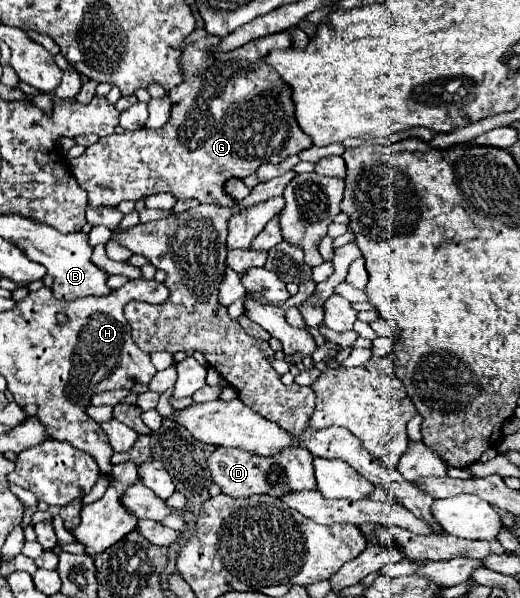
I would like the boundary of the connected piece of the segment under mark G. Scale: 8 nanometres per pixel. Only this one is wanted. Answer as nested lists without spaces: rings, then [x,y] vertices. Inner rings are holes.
[[[274,33],[270,37],[262,37],[250,45],[242,45],[242,49],[234,49],[234,53],[218,53],[218,57],[206,57],[206,49],[214,45],[218,37],[208,35],[188,45],[182,55],[184,81],[168,91],[172,101],[172,115],[168,123],[160,129],[142,127],[138,131],[124,131],[122,135],[100,137],[98,143],[90,145],[80,157],[70,159],[70,171],[74,173],[78,185],[86,189],[88,203],[98,207],[116,207],[120,201],[136,201],[140,197],[148,197],[154,193],[168,191],[176,199],[194,197],[200,203],[216,203],[216,205],[232,205],[230,197],[224,193],[224,183],[228,179],[240,179],[252,175],[262,163],[280,163],[290,155],[298,155],[300,151],[312,145],[310,137],[298,129],[294,121],[294,105],[290,99],[290,87],[262,63],[262,57],[272,49],[286,49],[292,45],[292,37],[288,33]]]

